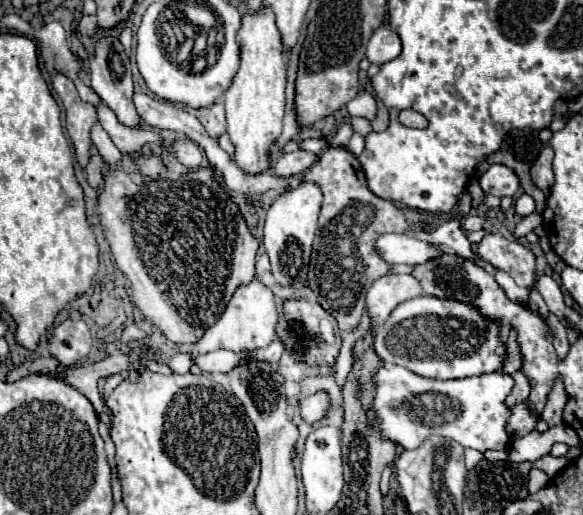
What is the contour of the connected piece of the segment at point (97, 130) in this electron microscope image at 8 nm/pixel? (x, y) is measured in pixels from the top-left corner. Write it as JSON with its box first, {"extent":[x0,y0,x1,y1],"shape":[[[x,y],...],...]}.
{"extent":[91,124,121,166],"shape":[[[95,124],[95,126],[93,126],[91,138],[93,138],[93,144],[95,144],[99,156],[105,160],[105,164],[117,166],[117,164],[121,162],[121,152],[119,152],[119,148],[111,142],[111,138],[109,138],[107,132],[101,128],[101,124]]]}

